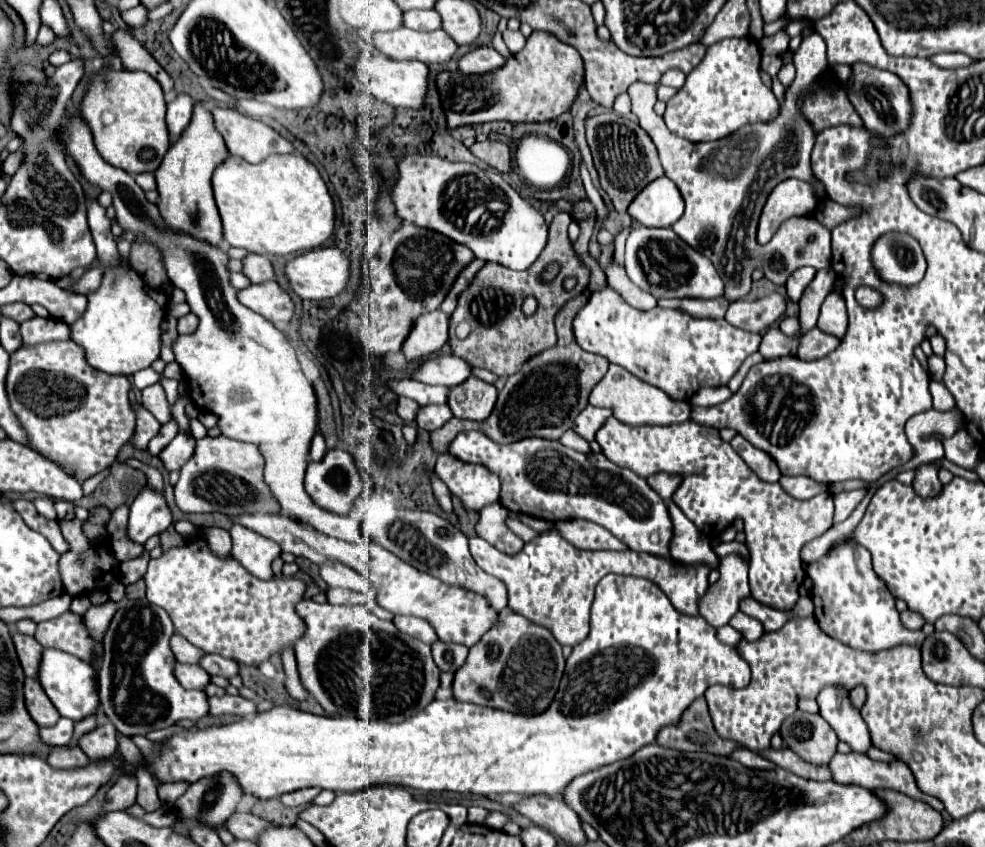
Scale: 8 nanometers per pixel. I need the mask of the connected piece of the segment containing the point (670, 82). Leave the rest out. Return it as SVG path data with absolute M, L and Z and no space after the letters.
M672 69L672 71L668 71L668 73L664 73L664 77L662 77L662 85L668 85L668 87L682 87L684 85L684 79L686 79L686 75L684 73L680 73L678 69Z

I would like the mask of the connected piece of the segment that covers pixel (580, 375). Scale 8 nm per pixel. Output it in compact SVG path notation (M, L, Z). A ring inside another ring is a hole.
M584 293L570 299L554 319L558 345L548 351L538 353L536 357L528 359L526 365L506 379L504 389L498 393L496 407L492 409L490 417L482 423L478 421L464 421L452 417L440 429L430 433L430 445L436 453L446 453L454 437L468 429L480 429L488 433L488 437L496 443L514 443L526 437L544 437L544 439L558 439L564 431L572 429L576 415L588 405L588 395L592 387L604 377L608 369L608 361L600 355L588 353L576 345L572 333L572 317L578 313L580 305L584 305L588 297Z

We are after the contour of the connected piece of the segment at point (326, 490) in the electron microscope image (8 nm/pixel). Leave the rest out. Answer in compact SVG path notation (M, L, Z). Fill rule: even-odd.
M332 449L324 455L324 459L320 463L310 463L308 477L306 477L306 489L308 489L308 495L312 495L312 499L316 501L316 505L324 505L324 509L328 509L332 513L348 515L352 511L354 501L362 493L360 473L358 473L350 453L346 453L342 449Z

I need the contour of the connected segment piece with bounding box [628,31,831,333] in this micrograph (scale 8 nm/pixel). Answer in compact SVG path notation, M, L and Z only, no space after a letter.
M815 31L809 36L802 39L794 53L796 77L786 87L778 115L766 123L758 121L744 125L732 135L712 143L690 143L670 133L664 119L654 113L656 85L636 83L628 89L632 113L640 119L640 127L654 141L666 177L676 183L686 203L684 215L672 225L672 229L682 241L714 263L724 281L724 299L730 301L726 321L744 331L762 333L786 311L786 299L778 293L758 301L738 301L750 291L750 275L756 267L760 267L766 279L774 285L785 285L786 279L800 267L812 266L820 270L831 266L831 231L814 217L792 217L780 225L774 241L764 247L756 243L758 217L770 189L790 177L812 181L810 153L816 135L810 121L800 113L798 101L810 93L812 83L828 67L828 61L824 39Z

